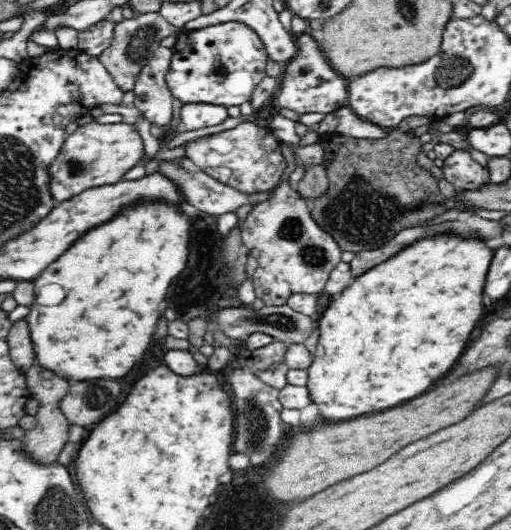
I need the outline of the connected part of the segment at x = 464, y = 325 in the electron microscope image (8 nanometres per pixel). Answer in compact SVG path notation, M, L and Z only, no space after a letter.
M441 235L421 239L375 265L375 269L368 269L365 275L355 277L341 299L332 300L316 322L320 334L305 387L318 407L318 417L341 421L378 413L409 402L443 379L461 357L465 341L471 339L483 315L481 293L493 256L494 250L487 247L485 239Z

